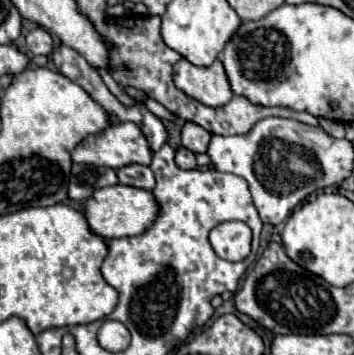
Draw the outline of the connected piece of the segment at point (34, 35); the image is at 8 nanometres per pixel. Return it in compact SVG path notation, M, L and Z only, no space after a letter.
M37 27L31 33L27 33L27 49L33 55L51 55L53 39L43 27Z

